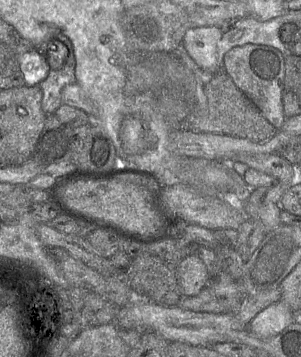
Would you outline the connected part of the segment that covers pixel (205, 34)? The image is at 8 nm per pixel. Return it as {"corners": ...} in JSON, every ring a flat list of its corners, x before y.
{"corners":[[205,26,186,31,182,46,195,63,206,73,219,71,217,44,223,35,220,27]]}

